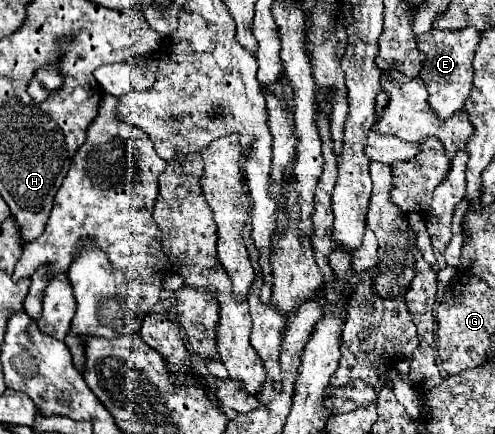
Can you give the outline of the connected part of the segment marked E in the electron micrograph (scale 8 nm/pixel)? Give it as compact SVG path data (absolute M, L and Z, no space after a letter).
M463 28L463 30L453 30L453 32L427 32L425 36L419 36L417 40L419 52L425 54L423 68L421 68L421 80L425 82L429 90L429 106L439 116L439 120L445 120L453 116L455 112L463 110L465 98L471 92L471 82L473 82L473 54L479 44L479 32L475 28Z

